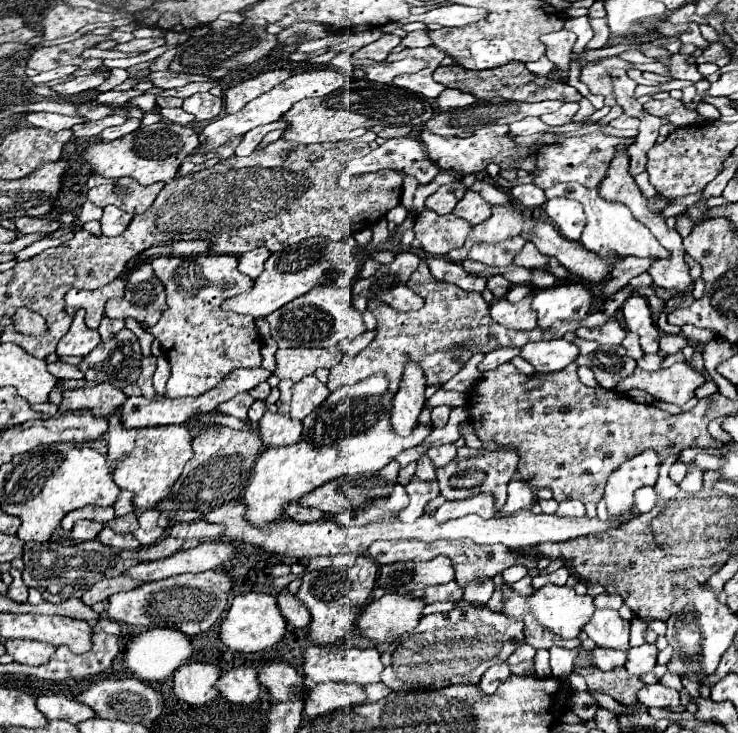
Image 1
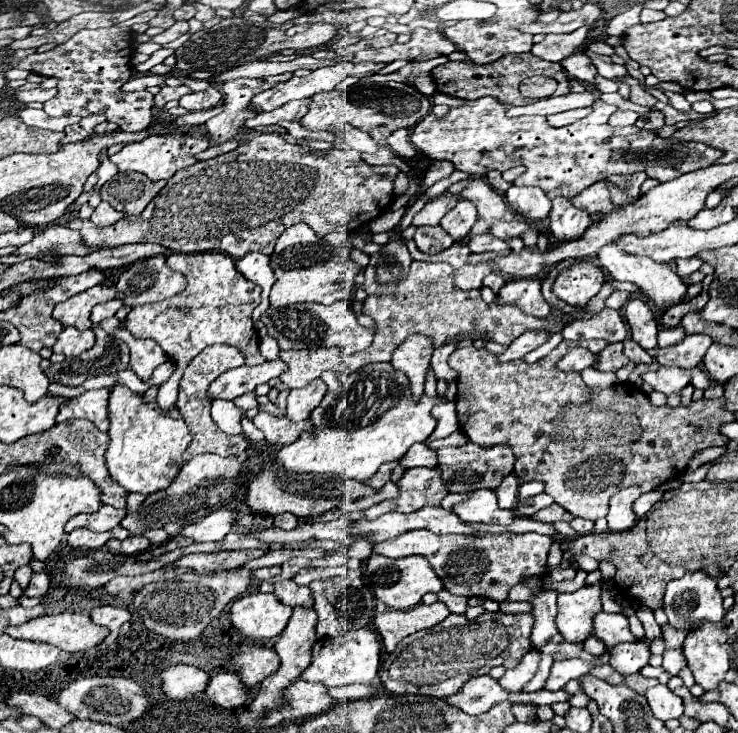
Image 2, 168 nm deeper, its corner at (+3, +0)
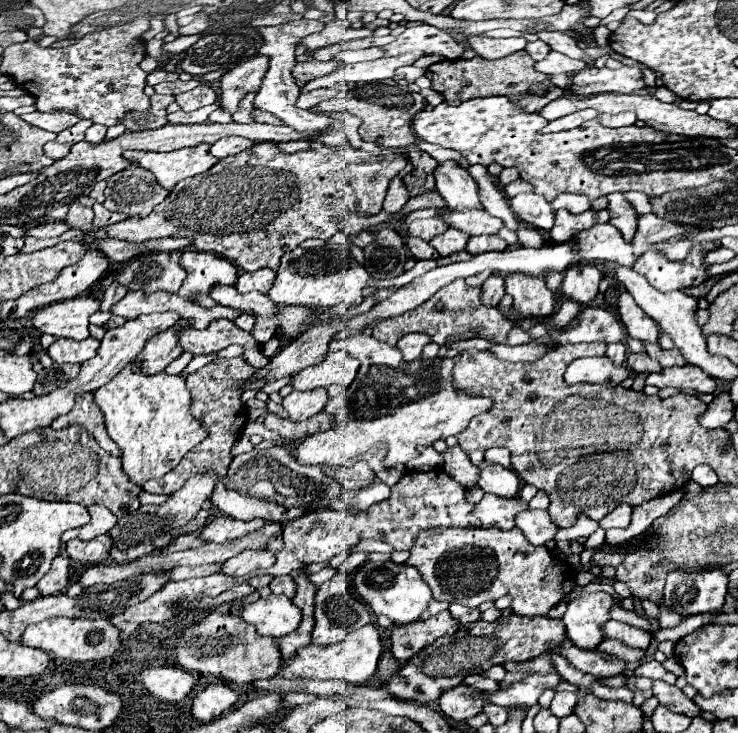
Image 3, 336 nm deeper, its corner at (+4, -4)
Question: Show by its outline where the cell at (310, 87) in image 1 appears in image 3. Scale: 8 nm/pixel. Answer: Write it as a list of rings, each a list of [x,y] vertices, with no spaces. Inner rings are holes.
[[[413,52],[413,54],[399,54],[399,56],[385,56],[385,58],[377,58],[371,62],[359,62],[359,64],[347,64],[343,68],[339,68],[337,72],[311,80],[303,92],[315,90],[315,88],[327,88],[327,86],[335,86],[339,82],[377,82],[377,80],[385,80],[385,78],[393,78],[395,70],[399,66],[405,64],[413,64],[421,58],[423,54]]]

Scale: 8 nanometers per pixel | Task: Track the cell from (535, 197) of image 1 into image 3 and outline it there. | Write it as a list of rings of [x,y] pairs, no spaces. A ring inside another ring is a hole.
[[[519,194],[515,198],[511,198],[511,210],[515,212],[515,216],[533,226],[533,228],[541,228],[541,230],[551,230],[553,228],[553,216],[555,212],[551,210],[549,202],[539,196],[539,194]]]

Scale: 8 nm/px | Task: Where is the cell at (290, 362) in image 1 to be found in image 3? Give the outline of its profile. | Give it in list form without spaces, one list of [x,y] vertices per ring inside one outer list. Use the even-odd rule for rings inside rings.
[[[333,340],[329,344],[329,352],[327,358],[311,368],[305,368],[303,372],[295,374],[293,378],[293,388],[295,390],[313,390],[313,388],[329,388],[333,384],[339,384],[343,388],[347,388],[359,370],[359,360],[353,358],[347,350],[345,350],[345,342],[343,340]]]

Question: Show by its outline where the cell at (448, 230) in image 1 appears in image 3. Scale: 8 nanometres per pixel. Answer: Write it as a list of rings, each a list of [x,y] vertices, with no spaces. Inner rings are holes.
[[[409,238],[407,240],[407,248],[413,254],[413,258],[417,260],[425,260],[425,258],[437,258],[439,254],[435,252],[435,248],[431,248],[429,242],[421,240],[421,238]]]

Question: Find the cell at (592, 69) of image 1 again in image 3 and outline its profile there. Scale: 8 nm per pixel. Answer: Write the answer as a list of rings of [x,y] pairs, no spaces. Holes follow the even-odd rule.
[[[549,52],[547,58],[543,58],[541,62],[535,64],[535,68],[543,74],[569,74],[569,76],[579,72],[585,66],[587,64],[583,60],[575,60],[565,54],[559,54],[559,52]]]

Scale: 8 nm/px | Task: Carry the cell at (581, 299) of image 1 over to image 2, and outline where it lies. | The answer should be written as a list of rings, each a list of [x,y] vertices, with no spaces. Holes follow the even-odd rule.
[[[590,260],[564,268],[552,286],[552,292],[570,306],[584,308],[602,288],[604,272]]]

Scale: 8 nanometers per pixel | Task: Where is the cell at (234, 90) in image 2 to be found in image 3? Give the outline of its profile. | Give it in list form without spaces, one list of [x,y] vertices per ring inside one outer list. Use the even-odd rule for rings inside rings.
[[[257,54],[251,60],[241,62],[233,70],[229,70],[221,78],[221,108],[235,112],[239,106],[239,100],[247,92],[259,90],[267,68],[269,68],[269,58],[263,54]]]

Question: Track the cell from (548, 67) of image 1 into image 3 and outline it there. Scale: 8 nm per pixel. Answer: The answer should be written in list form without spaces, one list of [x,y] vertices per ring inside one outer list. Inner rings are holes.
[[[533,40],[533,42],[527,44],[525,52],[527,52],[533,60],[541,60],[541,58],[545,58],[545,56],[549,54],[549,46],[547,46],[543,40]]]

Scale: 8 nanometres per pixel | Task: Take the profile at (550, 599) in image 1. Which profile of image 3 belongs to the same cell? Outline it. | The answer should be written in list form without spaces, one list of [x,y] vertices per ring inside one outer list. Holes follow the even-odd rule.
[[[605,592],[587,594],[575,602],[569,602],[563,616],[567,636],[579,648],[597,648],[603,642],[603,624],[611,618],[613,596]]]

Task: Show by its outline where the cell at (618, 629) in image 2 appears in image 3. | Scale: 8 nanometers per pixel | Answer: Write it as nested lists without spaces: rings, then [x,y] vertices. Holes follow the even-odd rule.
[[[609,620],[605,626],[605,636],[607,638],[615,638],[615,640],[621,640],[625,646],[633,646],[633,648],[649,648],[651,644],[651,634],[645,632],[645,630],[639,630],[639,628],[633,628],[629,624],[623,624],[623,622],[615,622],[615,620]]]

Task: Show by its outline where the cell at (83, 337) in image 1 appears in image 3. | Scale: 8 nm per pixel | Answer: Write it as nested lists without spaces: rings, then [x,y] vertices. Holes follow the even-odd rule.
[[[59,338],[55,340],[47,354],[55,364],[83,364],[85,360],[91,360],[97,354],[99,340],[95,338],[85,338],[85,340],[69,340],[69,338]]]

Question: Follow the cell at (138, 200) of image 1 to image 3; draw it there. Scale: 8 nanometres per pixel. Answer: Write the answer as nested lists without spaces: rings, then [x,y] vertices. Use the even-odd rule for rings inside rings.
[[[131,166],[131,168],[125,168],[121,172],[117,172],[115,176],[111,176],[107,180],[107,188],[105,188],[105,206],[111,210],[111,212],[123,212],[127,216],[147,216],[151,214],[151,210],[161,204],[165,198],[167,198],[167,190],[159,186],[159,182],[155,180],[155,176],[145,170],[145,168],[139,168],[139,166]]]

